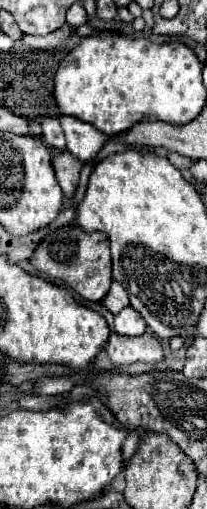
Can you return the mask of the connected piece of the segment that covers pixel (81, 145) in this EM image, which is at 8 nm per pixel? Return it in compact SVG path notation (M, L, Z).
M63 115L59 121L67 137L67 151L71 151L83 163L97 157L97 153L103 149L107 141L105 133L99 133L99 129L79 121L77 117Z

